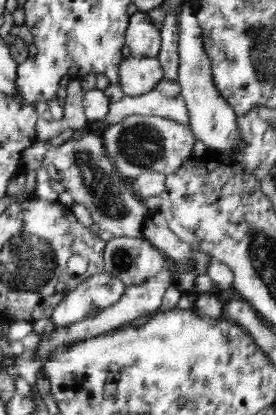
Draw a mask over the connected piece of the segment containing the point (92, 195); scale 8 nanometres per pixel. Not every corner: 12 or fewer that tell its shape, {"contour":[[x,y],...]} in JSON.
{"contour":[[101,136],[71,138],[41,168],[101,231],[143,238],[150,211]]}

